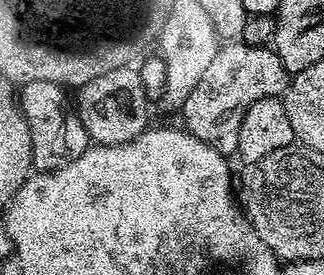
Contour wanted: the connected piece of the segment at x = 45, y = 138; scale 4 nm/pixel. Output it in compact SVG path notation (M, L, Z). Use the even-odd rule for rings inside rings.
M28 82L20 88L22 116L28 122L32 134L32 162L40 172L54 172L60 166L80 158L92 141L80 122L75 105L68 97L67 89L56 82Z

